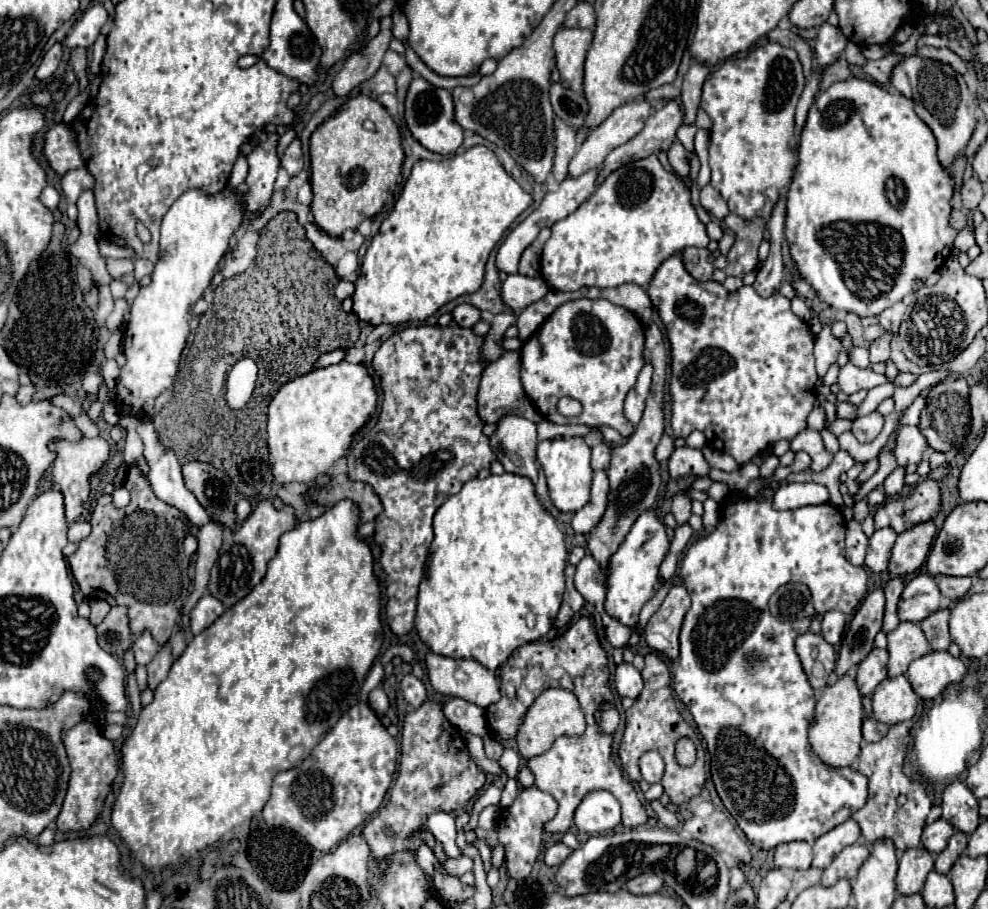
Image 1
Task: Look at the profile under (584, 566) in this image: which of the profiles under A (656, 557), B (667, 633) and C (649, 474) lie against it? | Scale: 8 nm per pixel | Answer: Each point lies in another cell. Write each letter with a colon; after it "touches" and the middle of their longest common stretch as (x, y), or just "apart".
A: touches (605, 595)
B: apart
C: touches (598, 565)

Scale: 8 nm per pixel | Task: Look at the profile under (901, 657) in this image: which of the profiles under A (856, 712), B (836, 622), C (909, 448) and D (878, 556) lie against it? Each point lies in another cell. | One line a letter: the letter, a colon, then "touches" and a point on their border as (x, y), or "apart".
A: apart
B: apart
C: apart
D: apart

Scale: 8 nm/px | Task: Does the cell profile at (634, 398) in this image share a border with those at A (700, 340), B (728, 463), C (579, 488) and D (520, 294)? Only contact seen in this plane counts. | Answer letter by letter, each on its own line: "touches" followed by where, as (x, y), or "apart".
A: apart
B: apart
C: apart
D: apart

